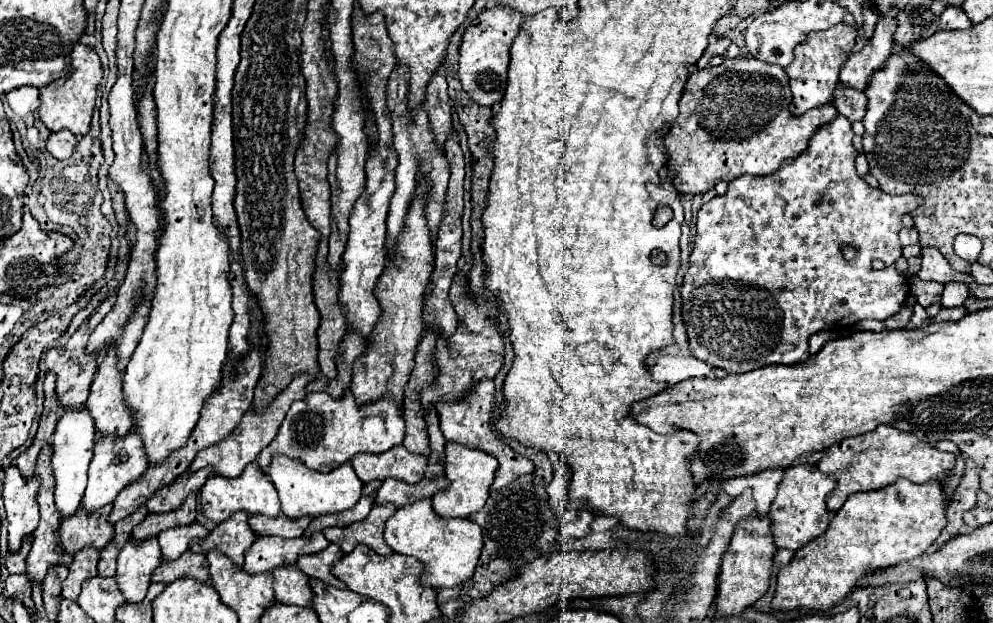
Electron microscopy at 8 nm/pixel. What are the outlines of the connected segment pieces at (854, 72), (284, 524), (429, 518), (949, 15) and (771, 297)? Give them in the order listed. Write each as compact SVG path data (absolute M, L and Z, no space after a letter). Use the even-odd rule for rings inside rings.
M890 9L886 15L878 19L874 35L872 39L868 39L864 49L848 57L848 63L840 71L842 87L850 87L860 93L866 91L870 77L876 71L880 71L886 65L888 57L892 55L894 31L896 31L896 9Z
M254 515L248 519L250 529L258 537L282 537L282 539L294 539L302 537L310 519L284 519L284 515L278 515L276 519L264 519L264 515Z
M422 499L420 503L412 503L412 505L404 505L400 507L388 521L386 521L386 531L384 531L384 539L388 543L388 547L394 553L402 553L402 555L414 555L422 567L424 573L420 575L420 585L422 587L432 587L432 589L444 589L444 587L458 587L460 583L468 581L474 575L474 567L478 563L484 539L482 539L482 529L470 521L470 519L440 519L434 511L432 511L432 501L430 499Z
M946 7L940 15L940 29L968 29L972 21L960 7Z
M838 115L834 121L822 125L816 129L816 133L810 139L808 149L798 157L792 159L792 163L786 163L780 167L780 171L768 175L768 177L754 177L754 175L742 175L736 177L734 181L728 183L728 193L722 197L714 197L712 201L704 203L698 211L698 221L696 221L696 239L694 239L694 249L690 255L690 269L684 275L684 285L682 285L682 317L684 325L688 329L690 337L690 351L696 359L702 359L710 363L712 367L726 369L728 373L748 373L754 369L760 369L764 365L794 365L800 361L806 361L810 357L808 351L808 339L810 335L822 331L822 329L840 329L854 325L862 319L876 319L876 321L886 321L888 317L896 315L908 295L908 281L894 269L894 261L902 255L902 247L898 241L898 231L902 227L902 215L910 213L912 209L920 207L924 199L914 193L906 195L888 195L880 189L872 189L866 181L862 181L856 171L854 171L854 159L858 151L852 145L852 125L844 115ZM842 245L854 245L858 249L858 257L852 261L846 261L840 253ZM880 259L884 261L884 269L874 269L872 261Z

